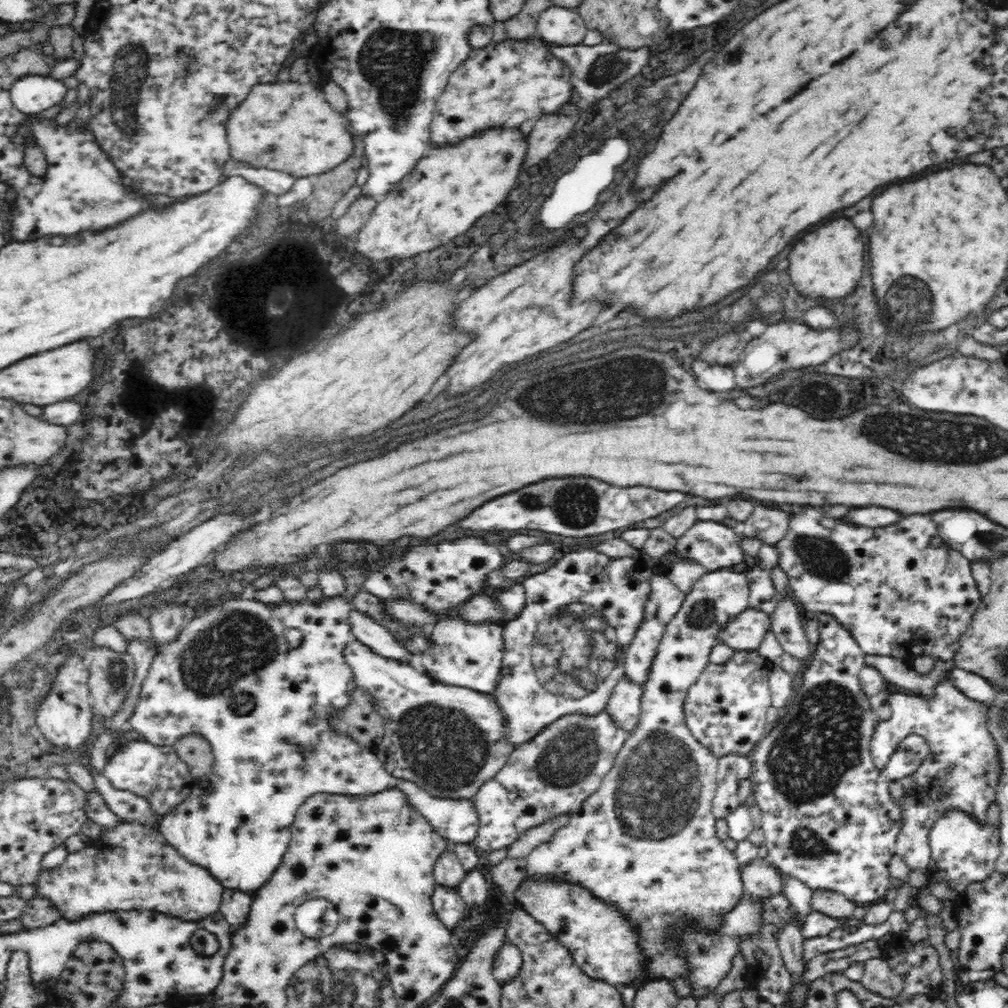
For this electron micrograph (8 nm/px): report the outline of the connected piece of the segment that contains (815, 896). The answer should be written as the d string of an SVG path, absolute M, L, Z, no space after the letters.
M814 889L810 896L810 910L841 921L850 918L856 907L854 901L848 900L842 893L832 893L826 889Z

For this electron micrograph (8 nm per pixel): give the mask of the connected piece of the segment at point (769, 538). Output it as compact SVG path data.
M755 506L752 514L741 524L744 537L761 540L766 545L779 543L791 529L790 512Z

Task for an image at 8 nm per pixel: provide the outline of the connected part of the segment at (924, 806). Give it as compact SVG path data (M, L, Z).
M942 671L940 680L935 686L935 696L932 700L923 700L918 696L910 694L892 694L888 696L887 703L890 704L892 714L887 720L878 719L872 730L872 738L869 742L869 751L875 765L883 769L889 761L890 755L897 749L900 741L909 734L923 736L930 747L930 752L917 768L913 775L905 776L904 779L890 782L891 794L899 796L909 788L912 798L906 802L904 809L903 825L900 829L897 841L896 854L901 856L909 868L926 869L930 862L930 847L928 841L928 830L936 818L940 818L942 810L948 810L948 806L959 806L962 810L978 814L984 818L984 812L988 804L995 800L994 788L996 788L996 776L1000 774L1000 761L996 760L996 749L992 746L992 740L988 736L988 729L984 726L984 712L986 704L969 698L958 686L954 678Z

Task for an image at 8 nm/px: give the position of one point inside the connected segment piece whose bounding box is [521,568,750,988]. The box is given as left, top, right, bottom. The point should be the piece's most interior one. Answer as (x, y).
(644, 844)

